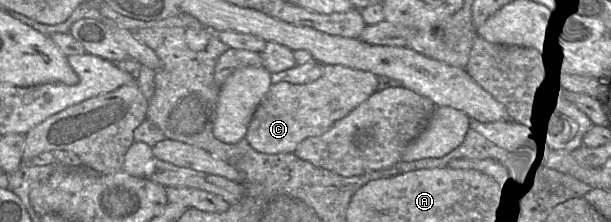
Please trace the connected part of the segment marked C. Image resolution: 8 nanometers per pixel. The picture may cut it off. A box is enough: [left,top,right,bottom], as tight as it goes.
[246,65,378,154]

